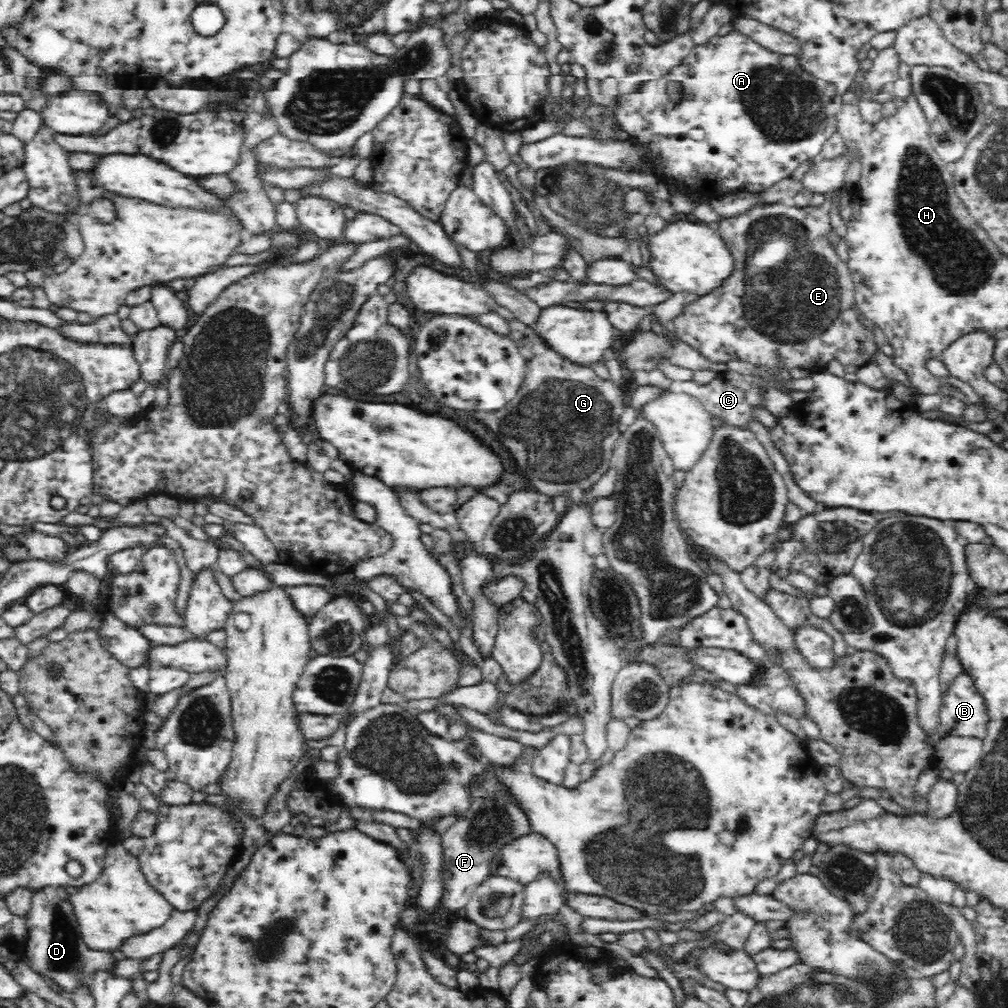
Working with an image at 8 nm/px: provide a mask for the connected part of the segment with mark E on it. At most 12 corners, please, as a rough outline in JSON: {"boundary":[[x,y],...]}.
{"boundary":[[830,207],[715,228],[731,273],[672,325],[724,363],[878,356]]}

